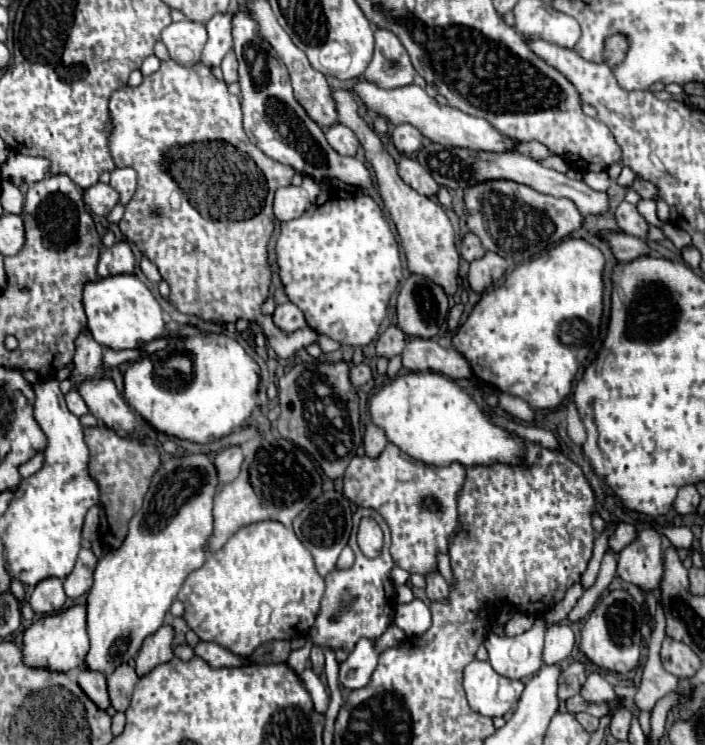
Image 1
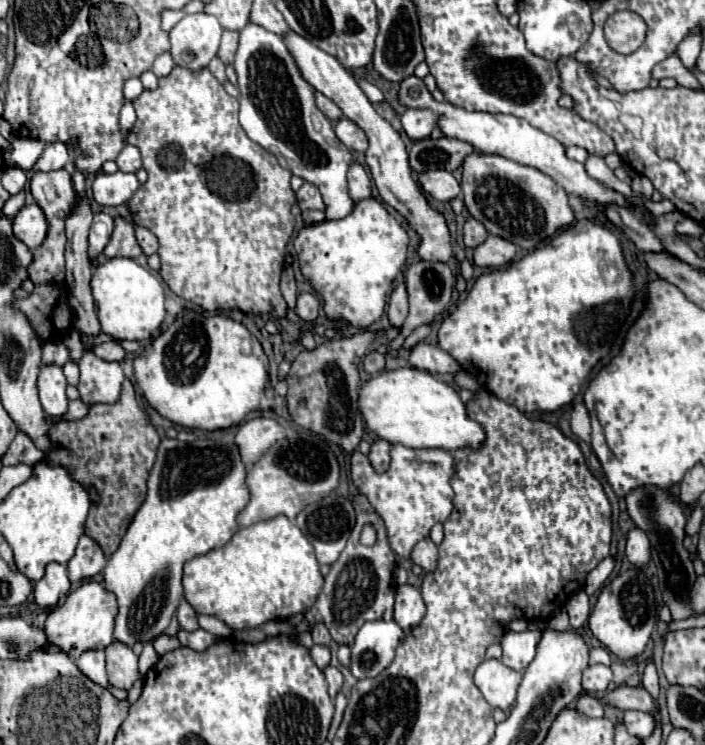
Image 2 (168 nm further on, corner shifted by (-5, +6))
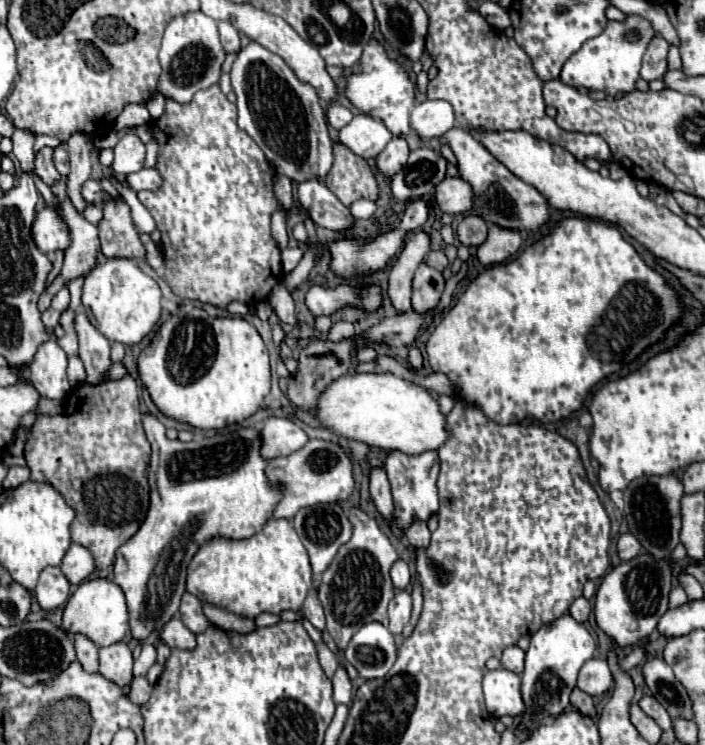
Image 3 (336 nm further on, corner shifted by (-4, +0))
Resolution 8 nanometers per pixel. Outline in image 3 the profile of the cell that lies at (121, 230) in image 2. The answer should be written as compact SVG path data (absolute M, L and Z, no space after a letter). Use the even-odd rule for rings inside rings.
M124 200L104 202L104 220L98 224L100 248L106 258L136 258L142 260L146 250L130 218L130 208Z

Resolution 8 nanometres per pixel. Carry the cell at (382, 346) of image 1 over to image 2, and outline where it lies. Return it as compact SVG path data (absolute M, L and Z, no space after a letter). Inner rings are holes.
M397 284L397 288L391 292L389 308L387 308L387 314L389 314L391 326L399 328L399 326L403 324L403 320L407 318L407 310L409 310L409 302L407 302L407 288L405 288L405 284Z

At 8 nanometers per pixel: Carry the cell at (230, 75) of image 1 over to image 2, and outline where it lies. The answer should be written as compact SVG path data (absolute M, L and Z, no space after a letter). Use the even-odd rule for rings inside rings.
M225 30L223 32L223 40L221 40L221 48L219 48L219 58L227 64L233 62L235 58L235 50L237 50L237 42L239 42L239 34Z

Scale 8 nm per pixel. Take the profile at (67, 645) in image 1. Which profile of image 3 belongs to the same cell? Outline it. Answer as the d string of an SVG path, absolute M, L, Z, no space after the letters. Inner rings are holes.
M104 578L82 582L64 608L62 630L70 634L84 634L100 648L120 642L128 630L128 608L120 586Z

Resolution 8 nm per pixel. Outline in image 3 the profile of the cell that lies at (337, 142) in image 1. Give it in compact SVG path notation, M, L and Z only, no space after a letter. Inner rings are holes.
M358 114L340 130L340 144L350 148L356 156L370 160L394 138L380 118Z

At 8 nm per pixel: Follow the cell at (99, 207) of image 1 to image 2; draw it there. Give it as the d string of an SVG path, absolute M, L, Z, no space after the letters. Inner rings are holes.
M119 170L115 174L97 172L93 180L93 198L101 206L127 204L139 186L141 182L133 172L119 172Z

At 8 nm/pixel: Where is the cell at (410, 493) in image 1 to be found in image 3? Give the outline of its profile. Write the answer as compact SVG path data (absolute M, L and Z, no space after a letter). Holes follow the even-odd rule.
M430 450L420 456L390 452L386 458L386 472L392 486L392 498L394 498L394 516L388 522L388 528L396 538L402 538L414 522L426 522L432 514L438 512L438 486L436 486L440 474L438 452Z

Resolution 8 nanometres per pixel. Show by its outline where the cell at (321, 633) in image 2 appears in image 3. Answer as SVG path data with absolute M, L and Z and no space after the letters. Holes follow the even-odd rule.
M310 590L308 598L306 598L304 606L302 606L302 614L312 622L312 626L314 626L316 630L324 632L324 630L326 630L324 612L322 612L322 606L320 606L320 602L318 602L318 598L316 598L316 596L318 596L318 594L316 594L316 590Z

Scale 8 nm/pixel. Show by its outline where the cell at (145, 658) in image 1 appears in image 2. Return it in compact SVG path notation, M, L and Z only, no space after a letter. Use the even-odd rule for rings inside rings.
M147 642L145 648L143 648L143 652L141 652L141 656L139 656L139 672L145 674L149 668L153 668L157 664L157 660L159 660L159 656L157 656L153 644Z

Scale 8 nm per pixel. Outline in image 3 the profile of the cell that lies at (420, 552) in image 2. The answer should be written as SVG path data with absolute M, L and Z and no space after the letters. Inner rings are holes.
M414 522L410 526L410 530L406 530L406 540L408 540L410 546L426 550L426 546L430 544L430 530L428 530L428 526L424 522Z

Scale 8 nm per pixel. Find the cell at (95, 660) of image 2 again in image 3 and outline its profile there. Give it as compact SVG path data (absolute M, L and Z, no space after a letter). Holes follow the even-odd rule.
M76 634L74 648L76 648L76 656L78 656L78 662L82 664L82 668L92 674L98 672L98 646L94 646L94 642L90 642L86 636Z

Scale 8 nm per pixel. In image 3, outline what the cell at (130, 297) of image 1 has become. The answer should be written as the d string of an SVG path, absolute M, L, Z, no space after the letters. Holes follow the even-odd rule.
M110 258L102 260L94 270L88 272L82 288L82 304L92 310L100 332L112 340L126 346L138 344L158 322L162 306L162 294L158 284L142 272L138 266L140 260L128 258Z

